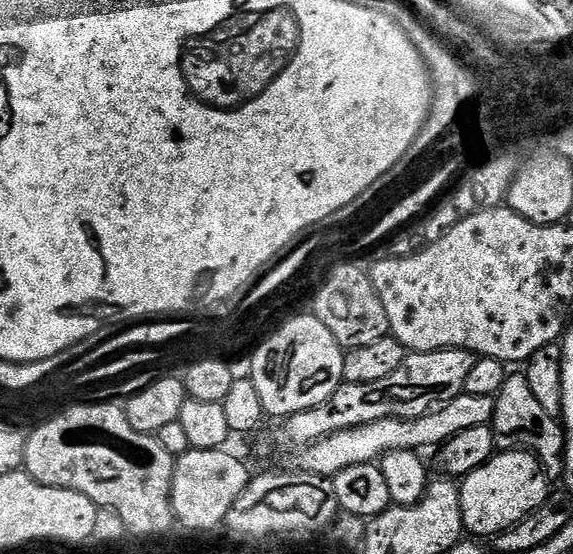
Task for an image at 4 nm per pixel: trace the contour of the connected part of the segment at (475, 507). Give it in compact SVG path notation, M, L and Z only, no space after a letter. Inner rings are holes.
M527 450L497 451L485 464L478 466L478 470L459 481L465 529L476 538L495 538L515 528L516 524L547 502L550 495L548 483L549 477L533 453Z

